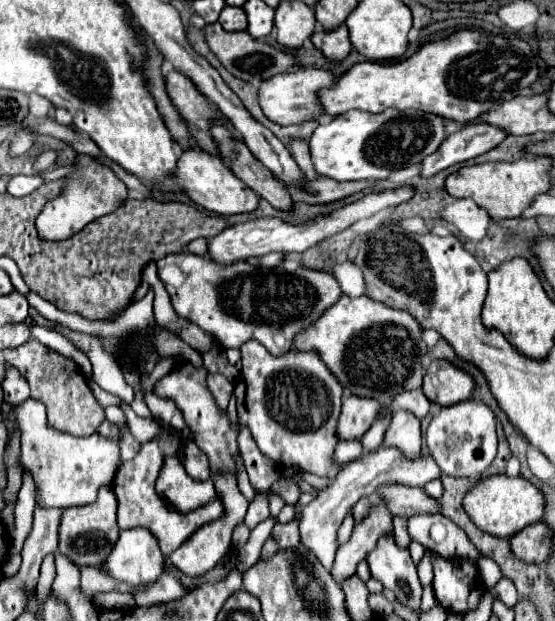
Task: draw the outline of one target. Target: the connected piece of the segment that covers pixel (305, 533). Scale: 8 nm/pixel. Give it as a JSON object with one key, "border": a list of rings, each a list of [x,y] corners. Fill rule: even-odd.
{"border":[[[379,448],[355,462],[349,462],[347,466],[341,468],[341,472],[337,474],[337,478],[333,478],[329,482],[329,486],[309,504],[301,506],[299,502],[295,504],[295,512],[299,514],[299,534],[301,534],[301,544],[305,548],[309,548],[317,560],[329,570],[333,560],[335,560],[335,552],[337,552],[337,530],[347,514],[347,510],[363,496],[373,496],[377,486],[381,484],[405,484],[405,486],[417,486],[423,488],[429,480],[441,478],[441,470],[437,468],[435,460],[431,456],[427,458],[417,458],[413,462],[407,462],[395,448]]]}

